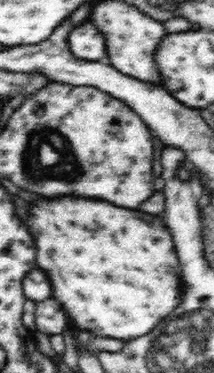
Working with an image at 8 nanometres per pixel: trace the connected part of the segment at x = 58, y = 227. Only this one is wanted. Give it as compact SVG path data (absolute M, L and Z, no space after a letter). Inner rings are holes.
M40 198L29 210L30 214L24 222L36 240L37 267L40 266L48 274L52 296L81 330L89 330L104 338L131 341L148 334L178 306L182 286L174 276L168 278L168 270L176 266L172 238L154 216L88 198L60 198L60 202Z

